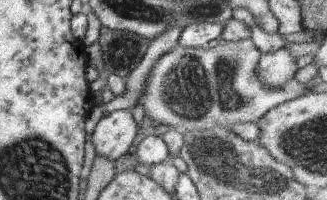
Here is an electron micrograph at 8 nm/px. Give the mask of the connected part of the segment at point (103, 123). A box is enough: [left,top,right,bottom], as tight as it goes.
[89,109,137,161]

